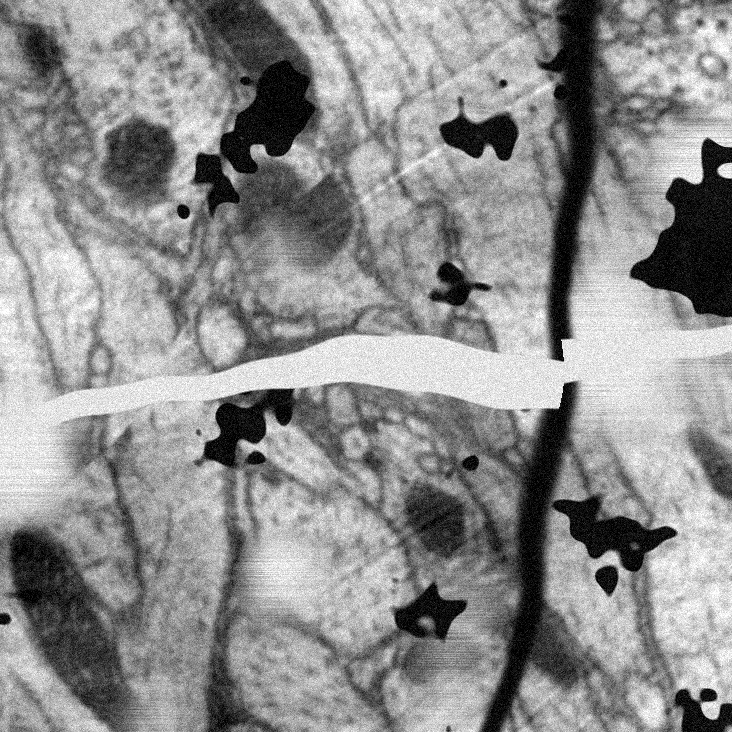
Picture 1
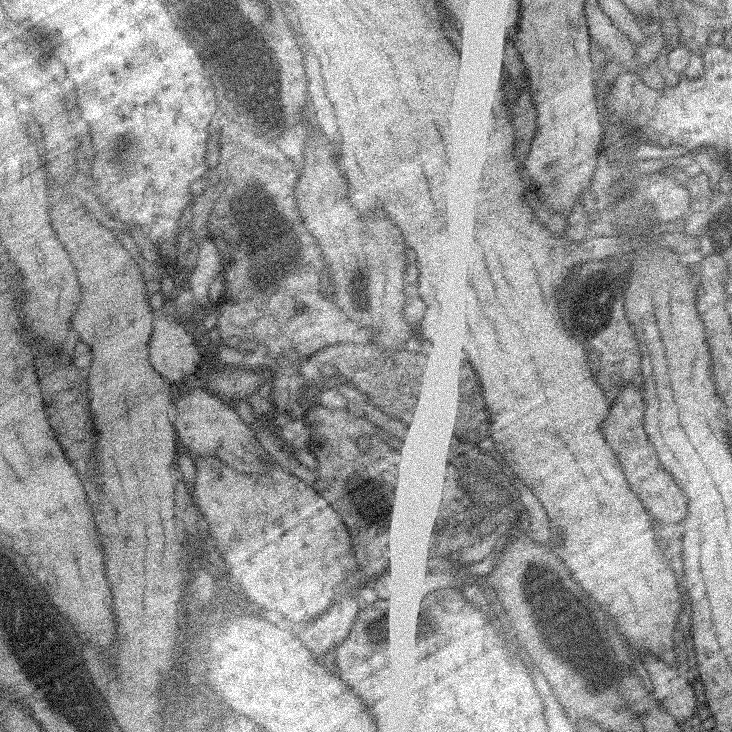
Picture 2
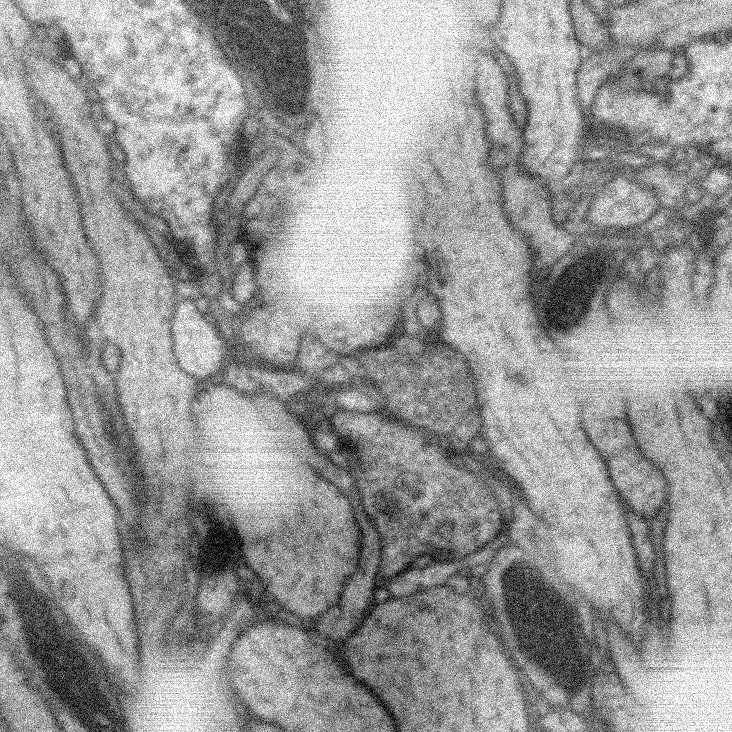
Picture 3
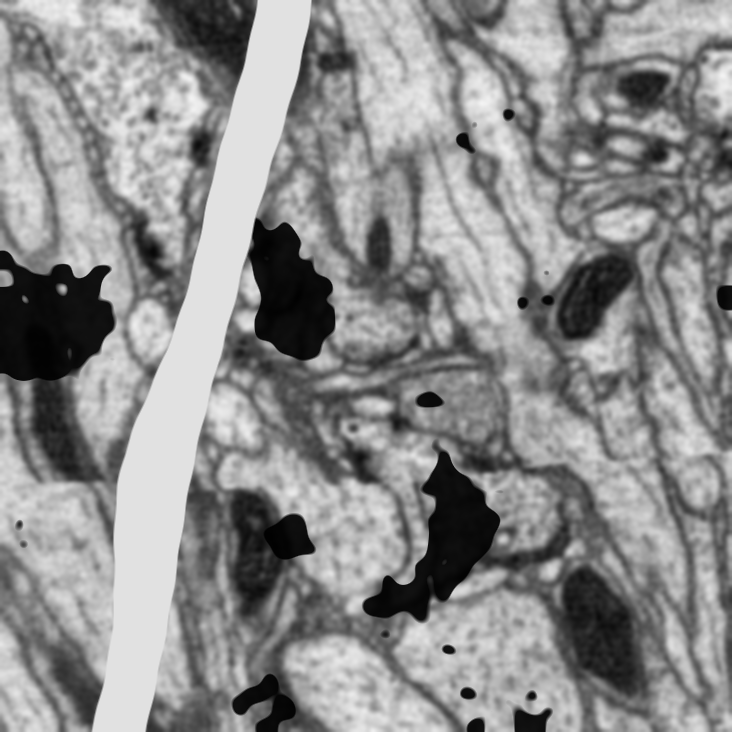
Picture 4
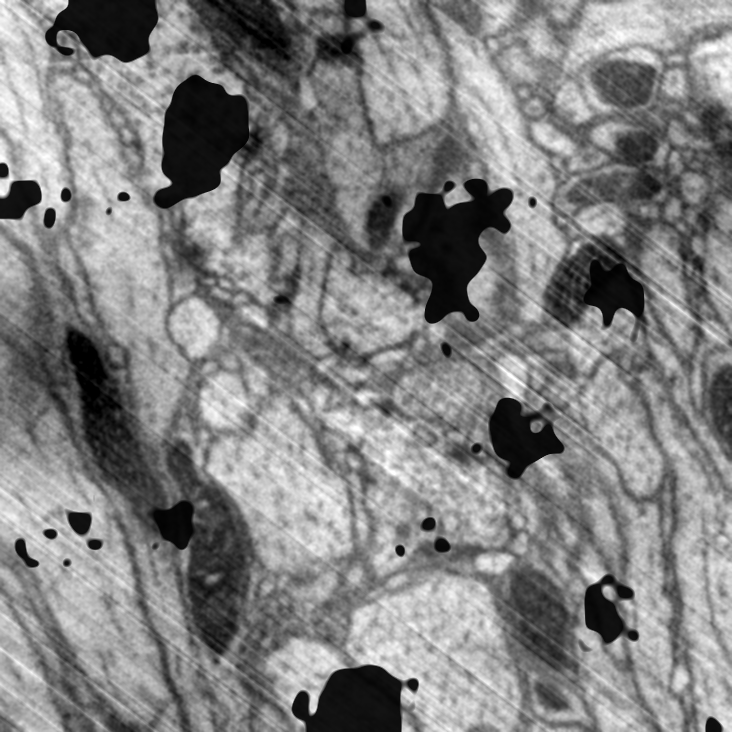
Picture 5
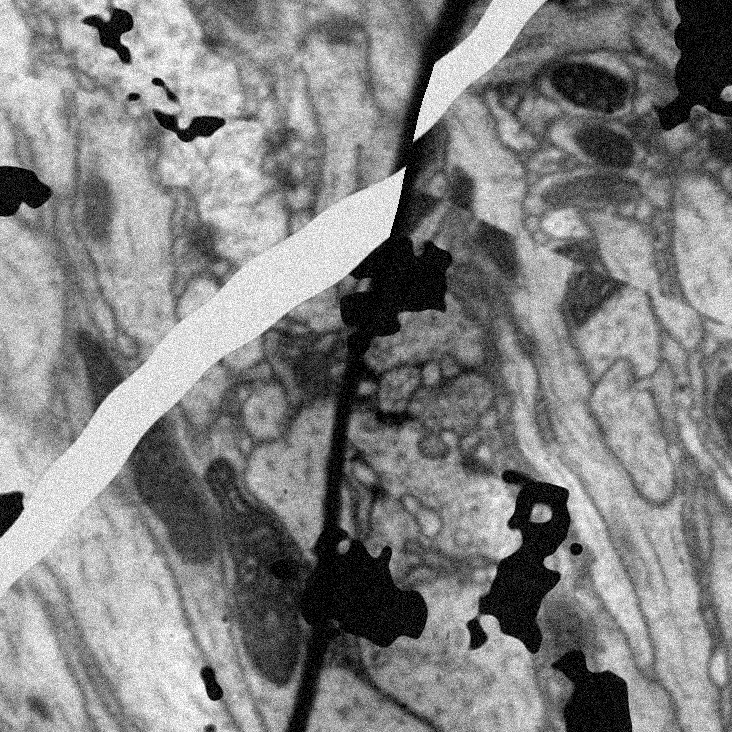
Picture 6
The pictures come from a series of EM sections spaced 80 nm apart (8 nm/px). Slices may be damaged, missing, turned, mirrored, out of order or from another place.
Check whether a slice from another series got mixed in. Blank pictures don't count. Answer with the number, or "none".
none

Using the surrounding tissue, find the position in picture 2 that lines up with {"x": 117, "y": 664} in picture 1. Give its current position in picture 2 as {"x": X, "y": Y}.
{"x": 85, "y": 665}

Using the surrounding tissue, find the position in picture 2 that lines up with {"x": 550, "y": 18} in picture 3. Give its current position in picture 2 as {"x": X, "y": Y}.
{"x": 565, "y": 20}

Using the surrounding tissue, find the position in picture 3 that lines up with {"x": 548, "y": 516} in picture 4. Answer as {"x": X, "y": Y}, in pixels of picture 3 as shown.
{"x": 489, "y": 509}

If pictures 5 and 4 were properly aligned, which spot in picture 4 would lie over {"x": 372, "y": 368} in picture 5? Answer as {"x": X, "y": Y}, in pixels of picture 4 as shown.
{"x": 380, "y": 376}

